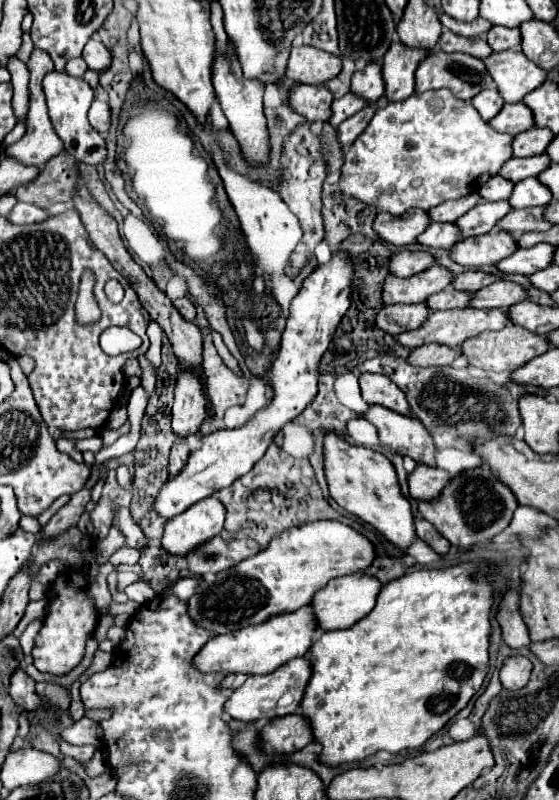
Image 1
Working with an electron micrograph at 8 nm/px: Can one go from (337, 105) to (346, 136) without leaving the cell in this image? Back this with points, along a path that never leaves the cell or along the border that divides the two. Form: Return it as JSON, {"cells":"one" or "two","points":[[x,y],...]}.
{"cells":"two","points":[[336,128],[344,120],[350,119],[356,112],[359,112],[366,106]]}

